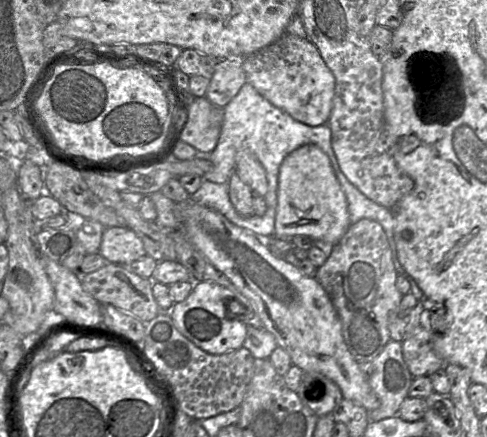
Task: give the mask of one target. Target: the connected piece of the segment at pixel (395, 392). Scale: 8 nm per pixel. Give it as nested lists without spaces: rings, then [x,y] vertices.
[[[391,339],[372,363],[374,370],[368,383],[379,398],[380,405],[367,411],[369,421],[398,416],[413,380],[403,358],[401,342]]]

